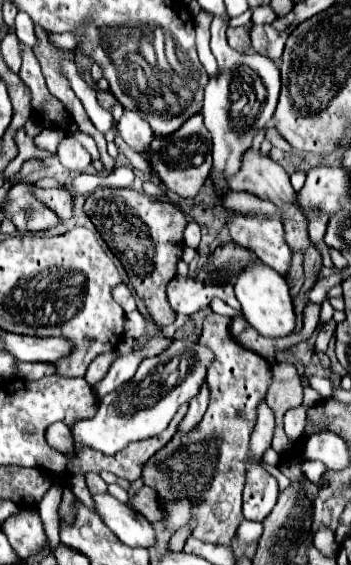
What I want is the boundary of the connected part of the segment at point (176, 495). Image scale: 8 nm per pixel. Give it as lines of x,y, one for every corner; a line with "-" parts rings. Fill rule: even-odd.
208,313
200,343
214,353
214,361
206,371
206,381
210,385
208,411
192,431
178,431
172,441
144,463
142,481
156,489
164,523
172,531
186,527
190,519
194,519
196,527
192,529
192,537
204,543
230,545
244,519
244,463
248,457
250,433
256,425
256,407
266,397
272,373
264,357
244,349
232,339
228,317

